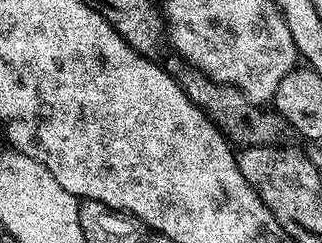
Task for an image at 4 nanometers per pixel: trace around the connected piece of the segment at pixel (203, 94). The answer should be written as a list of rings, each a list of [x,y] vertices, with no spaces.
[[[191,65],[185,68],[185,71],[179,72],[178,75],[180,88],[186,93],[186,97],[190,97],[190,101],[200,111],[203,111],[233,144],[242,143],[240,145],[259,147],[261,144],[268,145],[273,142],[272,138],[276,135],[278,119],[271,110],[250,103],[238,88],[230,86],[229,83],[220,83],[217,79],[212,79],[207,73]]]

